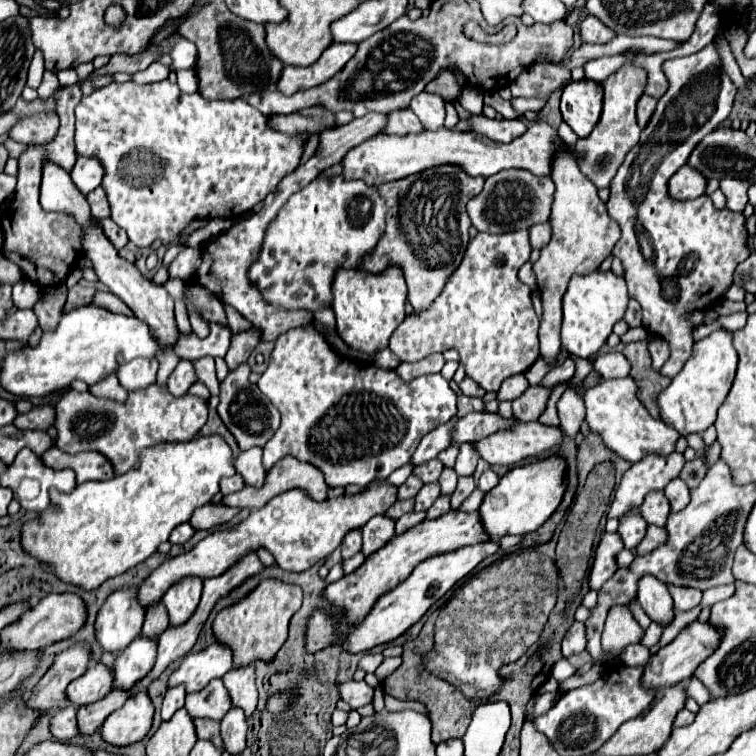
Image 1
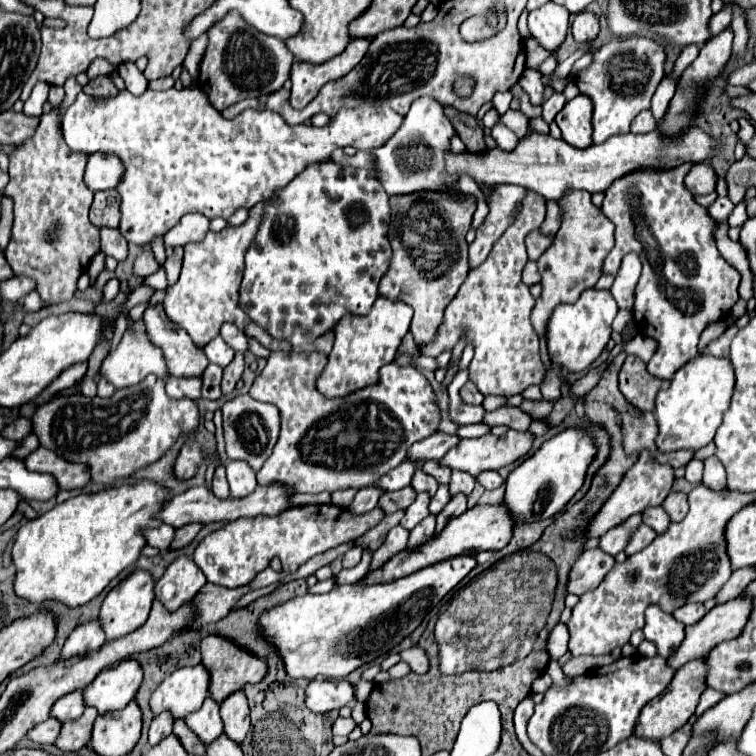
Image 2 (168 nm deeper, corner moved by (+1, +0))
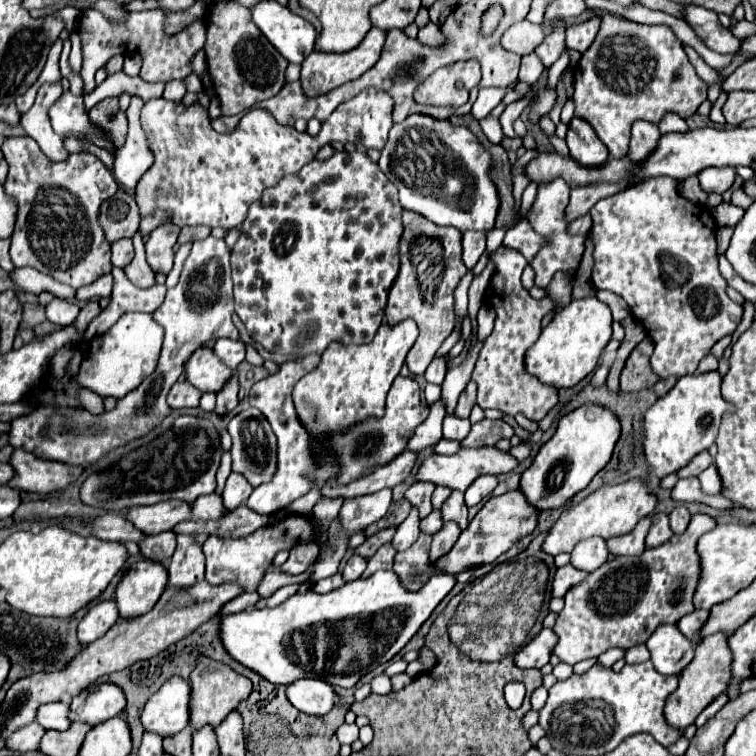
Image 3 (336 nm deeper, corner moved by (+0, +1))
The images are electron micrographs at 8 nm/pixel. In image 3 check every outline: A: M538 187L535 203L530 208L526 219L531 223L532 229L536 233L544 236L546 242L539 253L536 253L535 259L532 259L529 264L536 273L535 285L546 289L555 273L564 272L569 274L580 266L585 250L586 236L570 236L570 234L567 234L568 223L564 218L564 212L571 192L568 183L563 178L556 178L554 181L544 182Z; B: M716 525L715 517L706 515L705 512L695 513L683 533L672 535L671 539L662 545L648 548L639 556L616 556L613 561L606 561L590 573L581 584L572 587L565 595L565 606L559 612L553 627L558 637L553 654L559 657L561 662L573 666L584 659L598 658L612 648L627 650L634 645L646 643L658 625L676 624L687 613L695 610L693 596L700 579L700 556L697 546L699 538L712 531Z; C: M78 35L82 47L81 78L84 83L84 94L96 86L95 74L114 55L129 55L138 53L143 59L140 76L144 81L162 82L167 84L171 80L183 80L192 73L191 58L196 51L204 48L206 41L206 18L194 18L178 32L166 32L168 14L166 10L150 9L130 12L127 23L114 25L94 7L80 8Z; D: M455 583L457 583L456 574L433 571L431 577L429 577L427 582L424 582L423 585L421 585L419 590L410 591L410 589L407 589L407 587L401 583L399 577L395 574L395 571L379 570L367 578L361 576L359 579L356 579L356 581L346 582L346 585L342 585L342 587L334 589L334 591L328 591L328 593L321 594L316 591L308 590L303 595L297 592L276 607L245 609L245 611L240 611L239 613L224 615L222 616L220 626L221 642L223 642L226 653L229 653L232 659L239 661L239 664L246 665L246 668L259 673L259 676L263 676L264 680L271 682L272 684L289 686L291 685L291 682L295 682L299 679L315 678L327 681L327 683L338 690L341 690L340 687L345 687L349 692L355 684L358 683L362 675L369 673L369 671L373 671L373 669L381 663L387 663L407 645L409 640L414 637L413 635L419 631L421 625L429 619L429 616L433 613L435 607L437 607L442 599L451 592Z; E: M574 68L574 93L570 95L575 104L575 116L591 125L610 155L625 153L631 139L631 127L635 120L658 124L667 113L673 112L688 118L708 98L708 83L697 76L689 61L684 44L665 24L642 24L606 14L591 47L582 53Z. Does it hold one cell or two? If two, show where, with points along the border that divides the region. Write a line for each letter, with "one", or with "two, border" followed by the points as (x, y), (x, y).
A: one
B: one
C: one
D: one
E: one

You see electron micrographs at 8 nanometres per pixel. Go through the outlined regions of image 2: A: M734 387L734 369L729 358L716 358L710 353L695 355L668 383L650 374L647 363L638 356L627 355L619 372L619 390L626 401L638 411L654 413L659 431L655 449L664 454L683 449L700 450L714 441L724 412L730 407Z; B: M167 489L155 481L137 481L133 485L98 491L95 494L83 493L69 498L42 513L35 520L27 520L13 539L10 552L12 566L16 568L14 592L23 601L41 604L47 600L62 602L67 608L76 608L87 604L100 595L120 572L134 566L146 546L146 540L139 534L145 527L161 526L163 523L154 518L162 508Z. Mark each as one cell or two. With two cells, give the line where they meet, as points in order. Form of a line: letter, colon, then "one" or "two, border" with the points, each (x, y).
A: two, border (667, 383), (655, 396), (654, 412)
B: one

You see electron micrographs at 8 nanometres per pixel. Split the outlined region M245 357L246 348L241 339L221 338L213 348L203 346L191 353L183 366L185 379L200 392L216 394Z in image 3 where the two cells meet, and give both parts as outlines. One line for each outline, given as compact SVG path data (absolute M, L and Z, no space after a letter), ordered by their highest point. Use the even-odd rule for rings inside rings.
M221 338L215 342L212 349L215 356L220 359L223 364L229 367L229 369L234 371L246 357L245 344L241 339L233 340Z
M199 347L187 358L184 366L185 379L200 392L218 393L230 380L234 370L229 369L215 356L212 348Z

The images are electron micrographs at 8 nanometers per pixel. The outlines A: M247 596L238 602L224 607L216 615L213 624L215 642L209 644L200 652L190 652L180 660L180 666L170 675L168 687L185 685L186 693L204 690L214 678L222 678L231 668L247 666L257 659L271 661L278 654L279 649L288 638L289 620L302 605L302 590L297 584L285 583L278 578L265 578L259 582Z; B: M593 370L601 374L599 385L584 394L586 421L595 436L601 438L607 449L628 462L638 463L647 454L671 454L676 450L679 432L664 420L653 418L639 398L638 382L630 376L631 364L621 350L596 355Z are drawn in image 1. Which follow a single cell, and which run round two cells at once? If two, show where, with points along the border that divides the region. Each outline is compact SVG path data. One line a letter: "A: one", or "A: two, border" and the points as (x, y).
A: two, border (217, 641), (221, 641), (232, 651), (234, 666)
B: two, border (629, 375), (615, 378), (602, 379)

